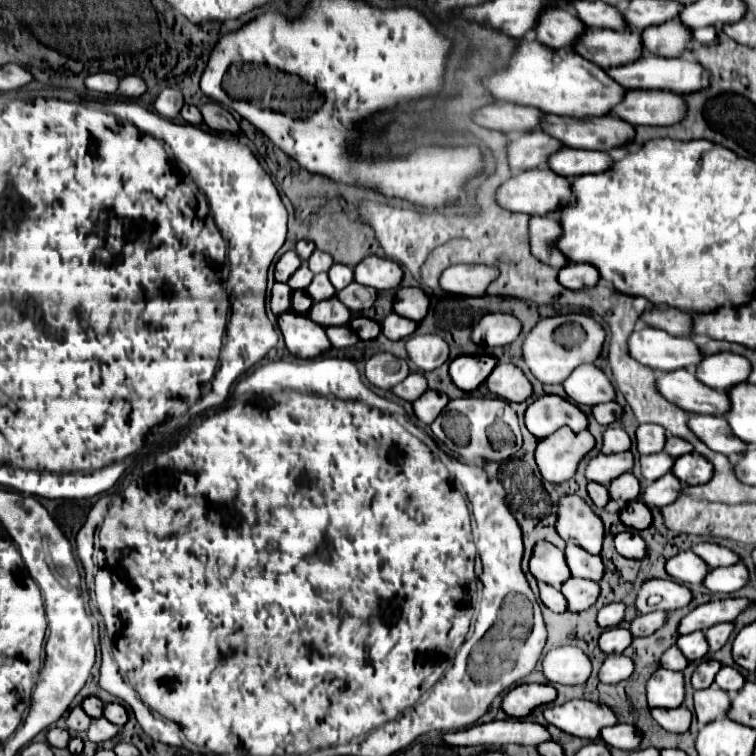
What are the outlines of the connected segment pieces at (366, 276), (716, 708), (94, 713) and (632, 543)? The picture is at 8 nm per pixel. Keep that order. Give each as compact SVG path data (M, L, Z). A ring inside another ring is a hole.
M368 256L354 268L354 280L358 284L372 286L376 290L388 290L400 284L402 268L390 258Z
M716 684L694 692L694 710L700 726L716 720L718 716L724 716L728 712L728 704L730 704L728 692L724 692Z
M90 696L90 698L86 698L82 702L82 708L84 708L84 712L90 718L100 718L102 716L102 708L104 708L104 702L100 698L96 698L96 696Z
M624 530L624 532L616 534L614 546L616 546L616 552L624 558L638 558L640 560L646 554L646 544L636 530Z

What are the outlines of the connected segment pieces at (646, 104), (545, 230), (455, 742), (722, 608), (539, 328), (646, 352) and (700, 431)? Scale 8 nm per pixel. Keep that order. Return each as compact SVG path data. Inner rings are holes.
M626 90L622 102L610 114L632 126L676 124L684 114L684 100L670 90Z
M556 214L532 216L528 222L528 238L530 238L532 254L540 262L544 262L556 270L562 268L564 264L568 264L568 260L554 246L558 234L560 234L560 224L556 224Z
M492 720L484 724L474 724L466 730L440 734L442 742L450 746L506 746L506 744L526 744L534 746L544 740L550 740L550 734L544 726L530 720Z
M726 598L726 600L710 600L680 620L678 634L692 634L696 630L708 630L716 622L732 622L740 610L748 606L746 600Z
M564 314L540 320L522 342L522 358L530 372L542 384L560 384L570 376L580 364L592 364L602 348L604 330L602 326L586 314Z
M642 328L634 330L628 338L628 354L658 372L674 372L680 368L694 370L702 360L698 346L692 338L676 338L658 328Z
M688 414L688 428L714 452L720 452L724 456L738 456L744 450L744 442L740 442L736 436L732 436L732 430L728 424L724 424L722 416L712 414Z

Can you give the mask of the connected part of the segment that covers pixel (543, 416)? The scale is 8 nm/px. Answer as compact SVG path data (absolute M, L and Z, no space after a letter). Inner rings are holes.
M540 396L526 408L524 424L536 438L546 438L562 426L580 432L588 426L588 420L576 404L560 396Z

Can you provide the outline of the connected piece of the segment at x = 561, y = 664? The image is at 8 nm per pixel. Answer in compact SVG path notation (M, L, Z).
M560 646L544 656L542 672L552 684L584 684L592 672L592 664L580 648Z

